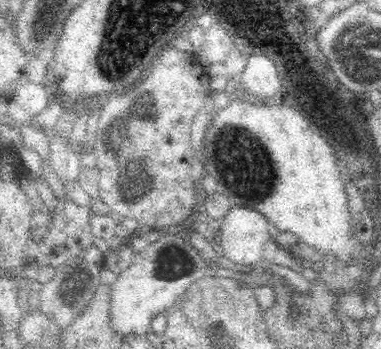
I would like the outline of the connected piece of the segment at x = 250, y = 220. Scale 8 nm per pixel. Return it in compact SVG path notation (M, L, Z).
M233 205L230 206L229 212L221 220L221 223L222 254L236 264L252 266L257 264L262 259L265 244L273 239L269 235L271 222L268 217L249 205Z

